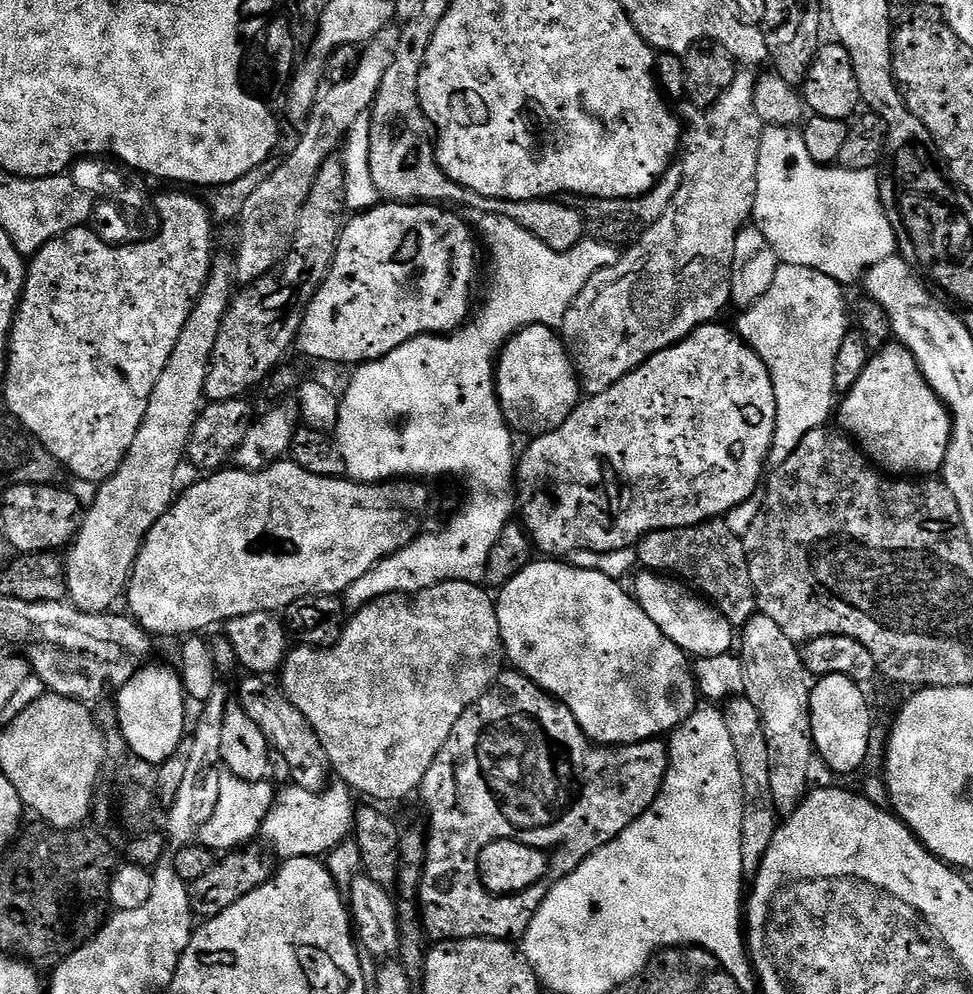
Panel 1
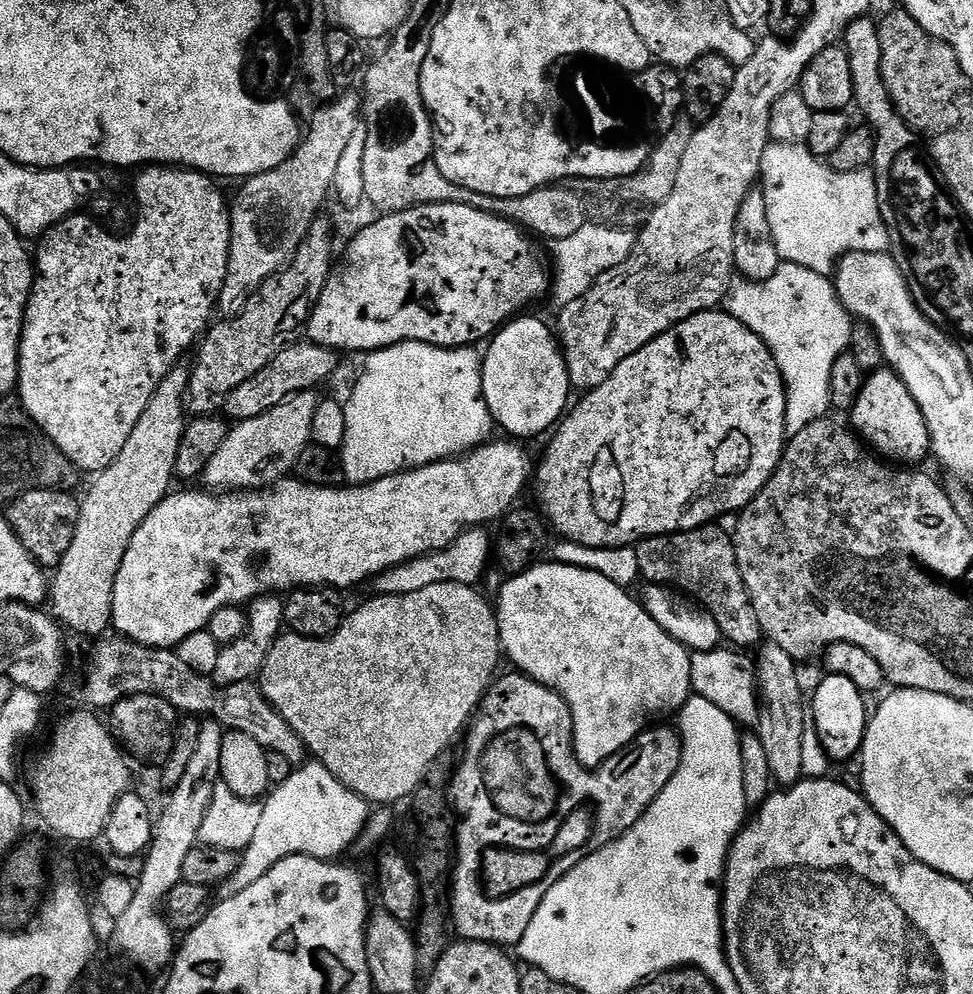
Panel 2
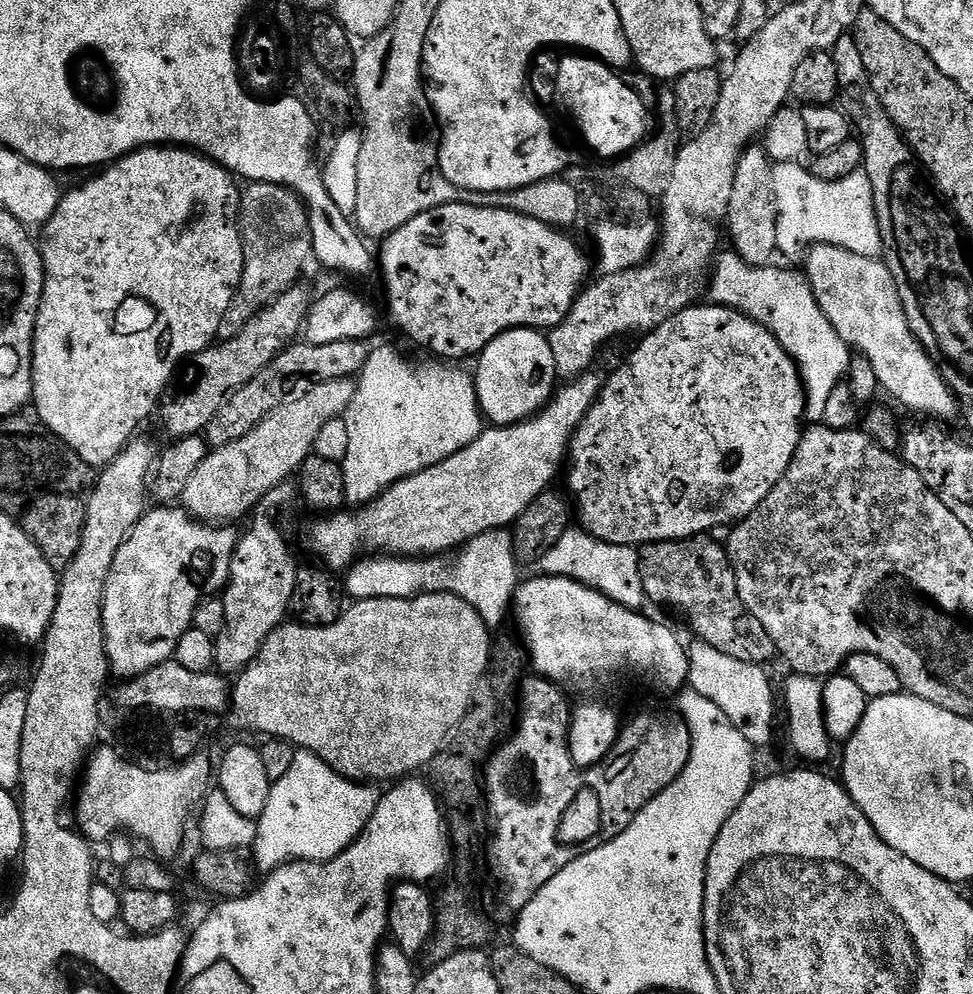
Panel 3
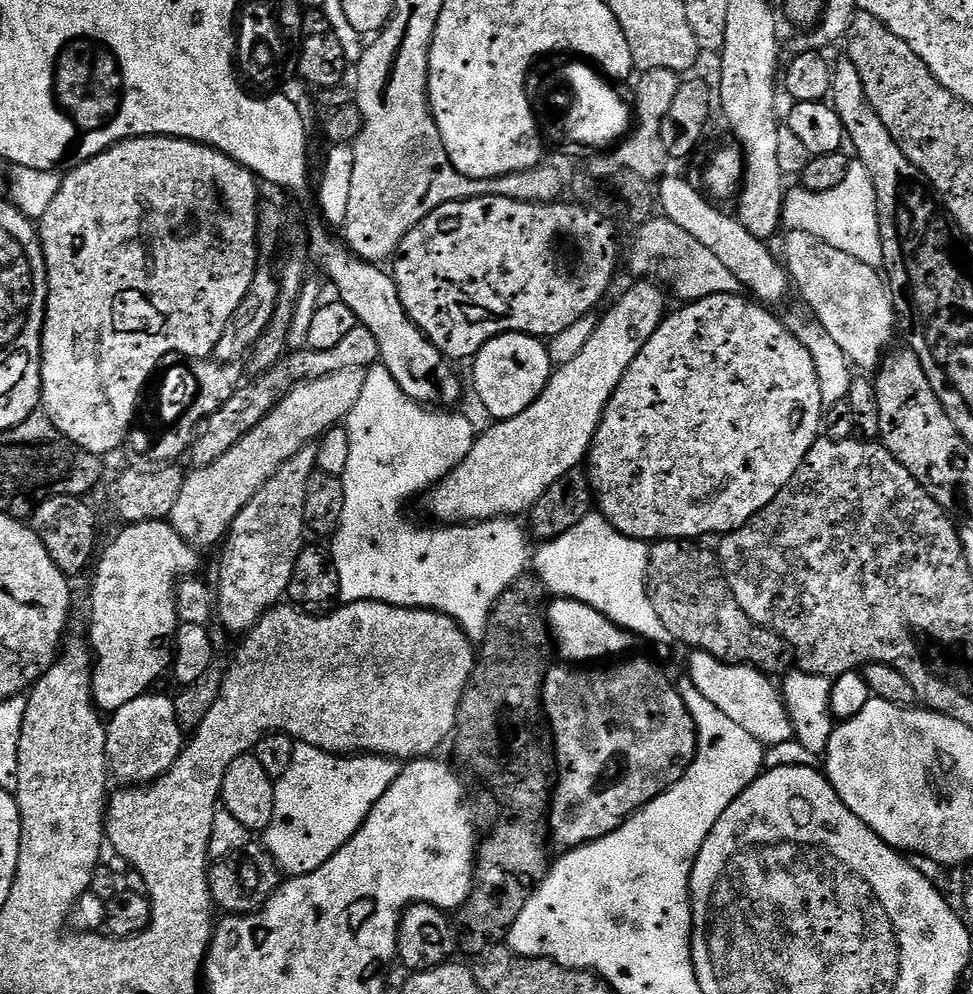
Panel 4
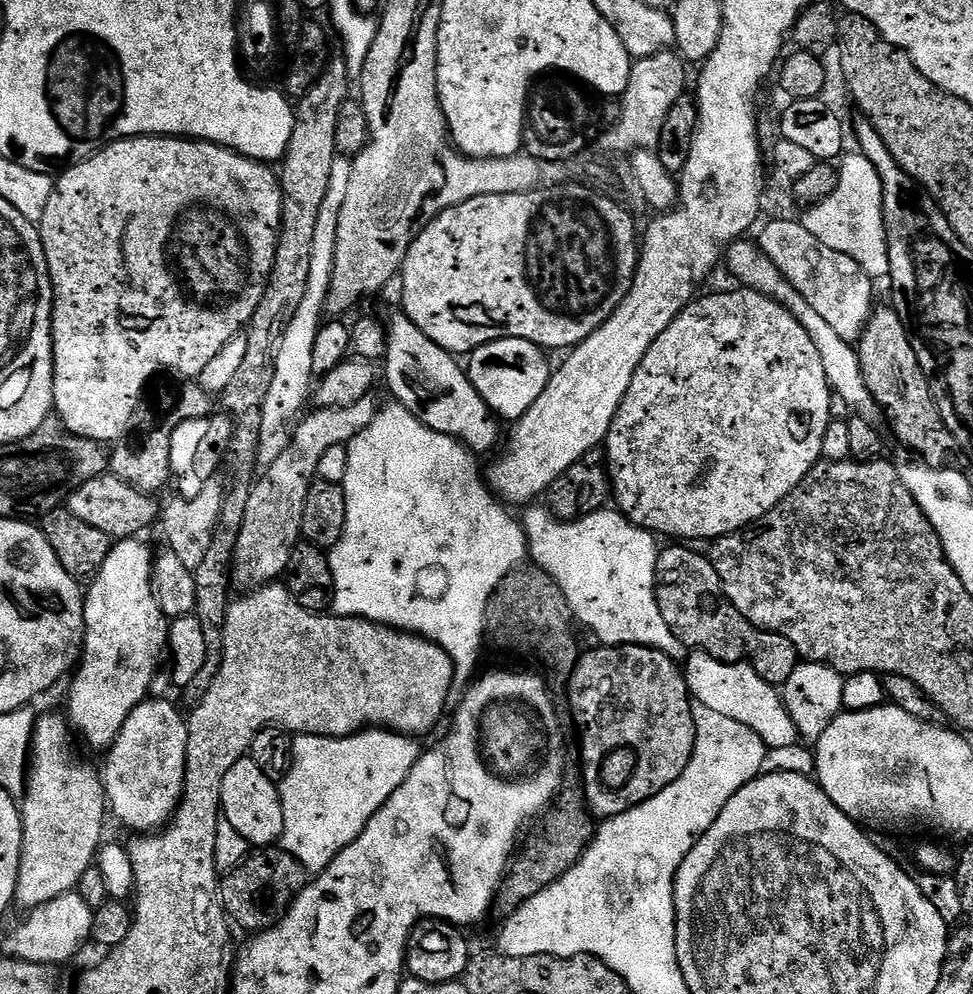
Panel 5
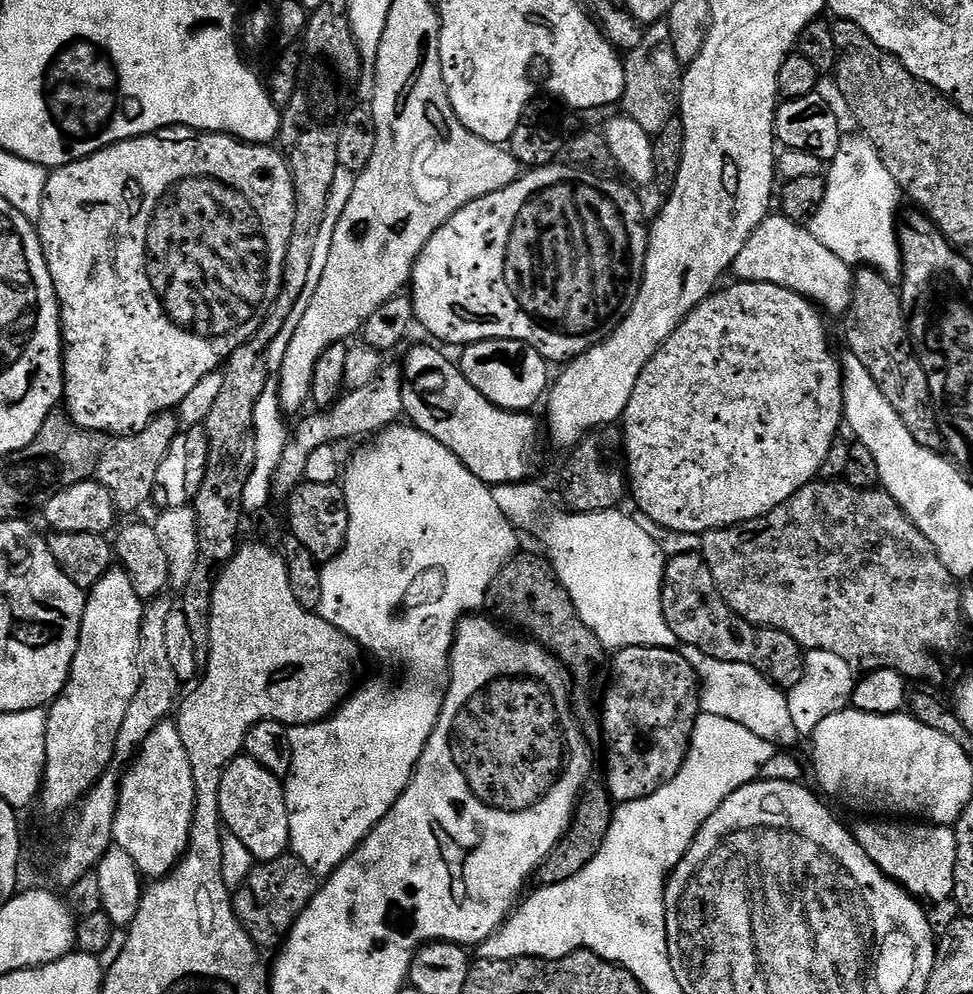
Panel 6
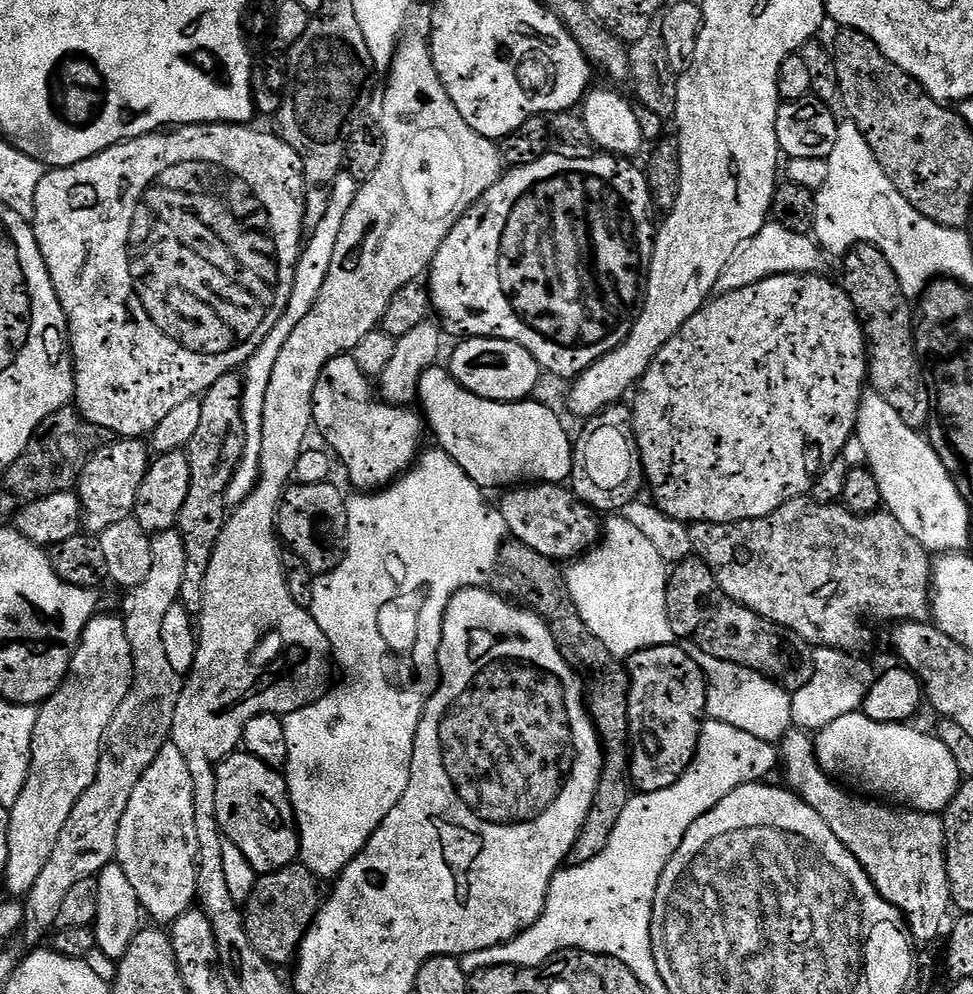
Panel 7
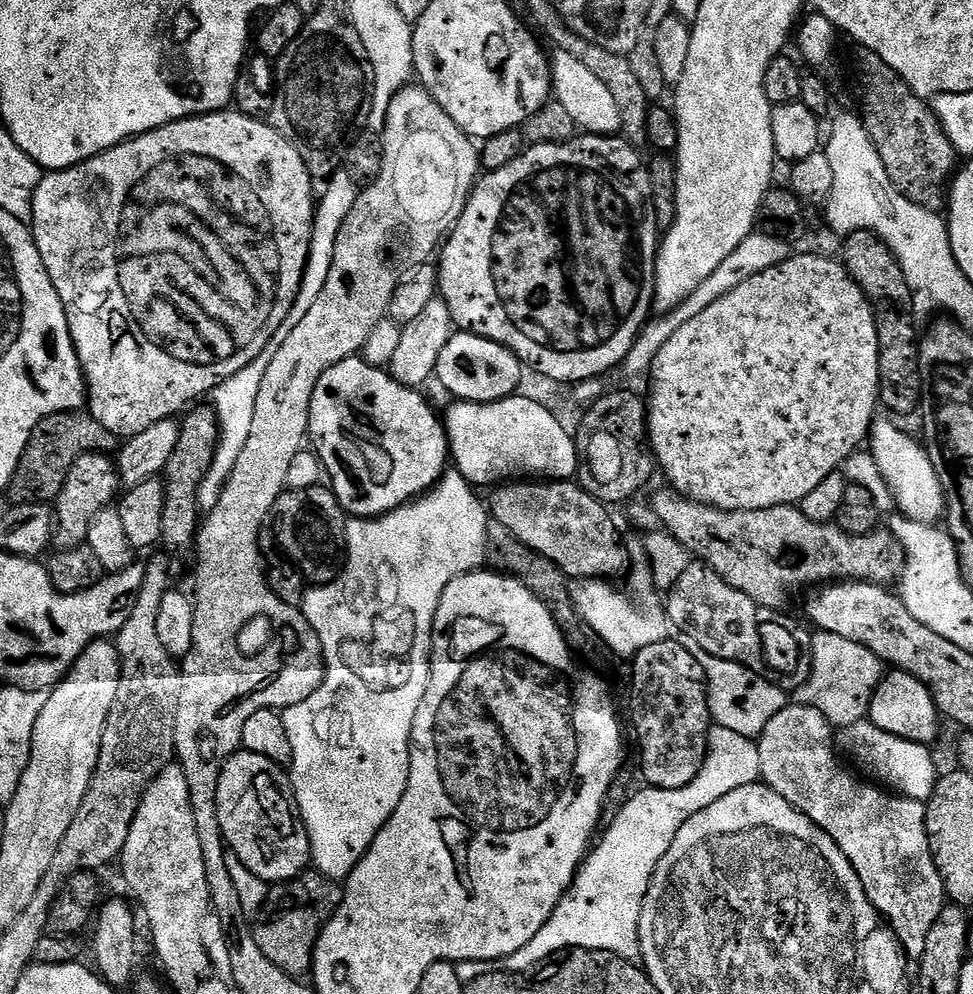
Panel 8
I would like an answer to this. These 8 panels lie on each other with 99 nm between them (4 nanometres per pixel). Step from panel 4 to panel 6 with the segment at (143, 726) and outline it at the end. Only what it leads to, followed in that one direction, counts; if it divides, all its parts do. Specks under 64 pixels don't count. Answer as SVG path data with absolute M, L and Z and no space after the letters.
M165 722L145 738L136 759L123 773L112 839L115 847L134 858L141 877L163 878L188 851L195 813L194 770L186 746L182 746L182 734L178 734L175 723Z

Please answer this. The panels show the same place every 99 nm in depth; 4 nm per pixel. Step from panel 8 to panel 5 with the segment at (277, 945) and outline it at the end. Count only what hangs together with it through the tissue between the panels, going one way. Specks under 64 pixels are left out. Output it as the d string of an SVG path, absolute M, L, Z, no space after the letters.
M280 846L252 850L234 870L223 873L218 884L220 903L233 925L245 928L248 934L265 932L288 911L293 898L308 884L309 872Z

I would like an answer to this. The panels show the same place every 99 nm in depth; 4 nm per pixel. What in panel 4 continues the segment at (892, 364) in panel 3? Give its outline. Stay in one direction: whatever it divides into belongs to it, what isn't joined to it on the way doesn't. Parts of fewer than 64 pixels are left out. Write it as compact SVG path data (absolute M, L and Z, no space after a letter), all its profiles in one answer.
M788 232L785 237L782 263L788 270L795 291L797 288L801 298L808 303L809 310L813 312L809 313L816 323L824 327L826 334L830 334L830 338L834 338L838 346L842 346L842 354L846 354L846 358L857 369L879 369L886 355L884 347L891 342L892 335L895 334L896 328L898 329L896 307L892 304L892 293L885 277L877 269L866 266L866 262L858 262L858 258L850 258L850 254L814 238L814 234Z

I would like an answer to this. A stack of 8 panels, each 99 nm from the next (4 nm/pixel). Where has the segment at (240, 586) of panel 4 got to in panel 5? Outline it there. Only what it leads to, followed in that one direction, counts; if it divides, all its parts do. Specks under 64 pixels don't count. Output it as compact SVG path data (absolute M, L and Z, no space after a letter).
M369 394L358 398L358 402L350 402L348 406L337 408L317 407L296 429L292 437L287 437L284 449L274 458L270 467L259 473L253 483L246 502L246 518L242 518L242 530L238 534L238 546L232 559L231 579L241 584L241 589L248 590L253 586L263 586L269 582L276 582L287 573L290 558L294 554L297 544L301 543L300 523L302 522L302 506L306 504L308 486L317 479L316 471L322 454L330 450L330 446L347 445L355 436L360 434L374 420L378 411L375 395Z

